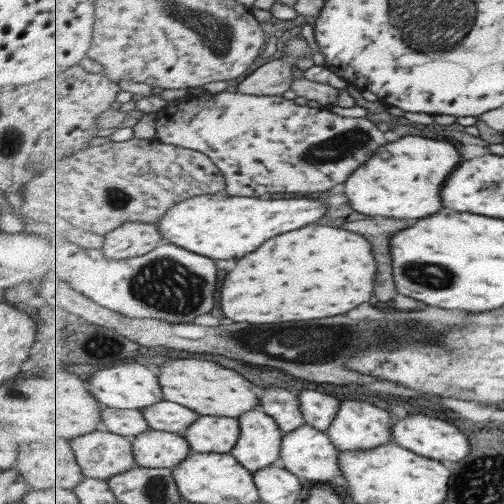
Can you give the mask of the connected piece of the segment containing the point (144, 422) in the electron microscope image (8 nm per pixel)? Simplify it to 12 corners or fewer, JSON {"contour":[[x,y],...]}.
{"contour":[[101,406],[96,431],[135,438],[150,430],[139,409]]}

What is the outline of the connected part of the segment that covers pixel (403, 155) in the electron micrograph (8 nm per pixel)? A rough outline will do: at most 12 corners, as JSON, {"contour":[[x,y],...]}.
{"contour":[[406,135],[383,145],[345,182],[369,216],[423,218],[459,144]]}

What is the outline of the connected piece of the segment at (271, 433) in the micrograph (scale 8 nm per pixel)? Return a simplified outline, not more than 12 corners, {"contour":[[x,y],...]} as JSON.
{"contour":[[261,408],[238,419],[230,454],[251,473],[281,464],[285,433]]}

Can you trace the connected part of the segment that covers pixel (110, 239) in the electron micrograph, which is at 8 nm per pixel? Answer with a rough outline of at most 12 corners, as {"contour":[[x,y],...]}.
{"contour":[[123,224],[103,236],[113,260],[137,258],[161,246],[155,224]]}

